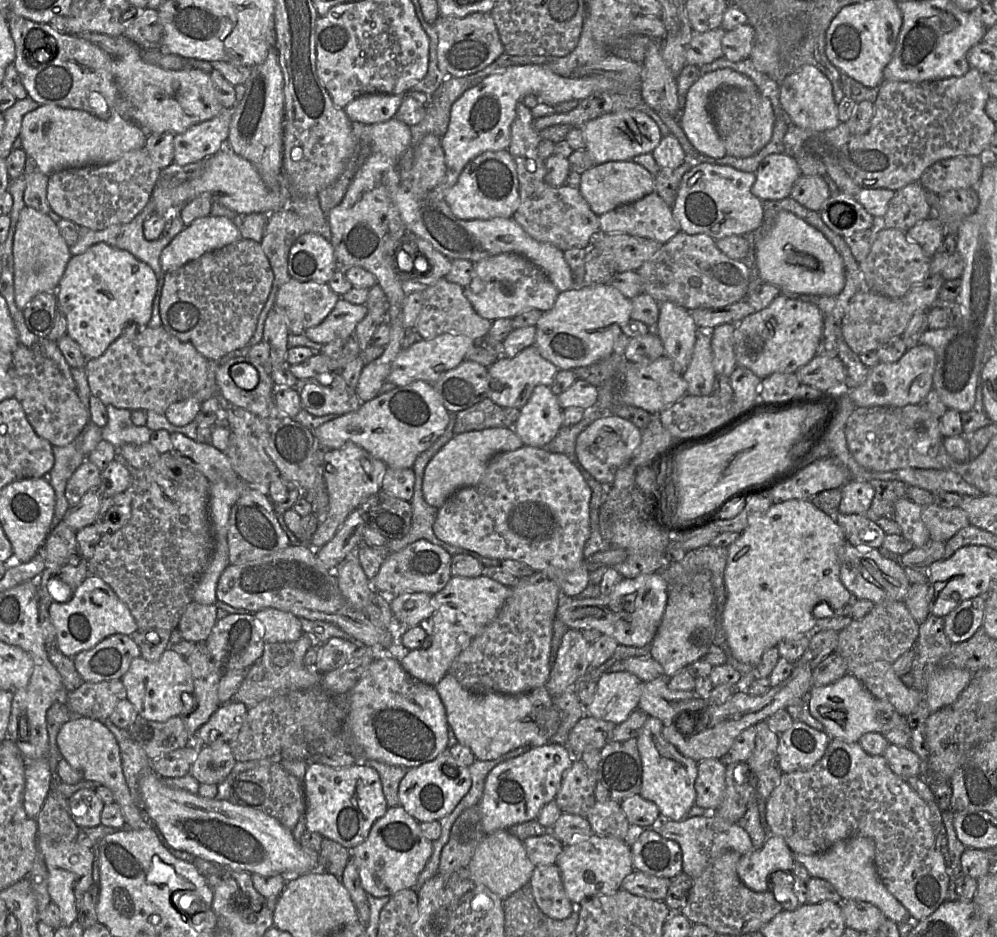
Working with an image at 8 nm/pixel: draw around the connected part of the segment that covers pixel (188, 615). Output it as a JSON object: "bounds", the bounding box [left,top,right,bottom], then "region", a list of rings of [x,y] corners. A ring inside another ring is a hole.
{"bounds":[177,602,217,642],"region":[[[190,602],[182,613],[177,628],[183,640],[205,642],[217,622],[215,604],[204,605]]]}

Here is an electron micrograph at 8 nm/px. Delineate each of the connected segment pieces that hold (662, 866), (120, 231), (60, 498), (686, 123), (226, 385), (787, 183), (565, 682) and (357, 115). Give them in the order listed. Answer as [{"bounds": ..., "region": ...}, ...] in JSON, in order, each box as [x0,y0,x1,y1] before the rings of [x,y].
[{"bounds":[630,829,682,879],"region":[[[656,829],[638,831],[630,842],[634,870],[668,879],[682,872],[679,845],[663,838]]]},{"bounds":[69,195,184,280],"region":[[[153,195],[143,208],[143,210],[134,217],[134,219],[127,224],[112,225],[103,230],[92,230],[86,227],[79,226],[79,238],[75,245],[69,247],[71,256],[77,256],[84,253],[89,247],[97,243],[106,243],[112,247],[125,250],[134,255],[138,260],[149,265],[155,272],[157,280],[165,279],[165,273],[162,271],[160,265],[160,256],[162,251],[169,245],[173,238],[180,233],[184,228],[184,223],[180,216],[171,217],[166,225],[162,236],[154,241],[148,241],[143,234],[144,221],[154,212]]]},{"bounds":[44,433,86,531],"region":[[[81,433],[67,446],[52,446],[54,463],[52,469],[44,475],[55,494],[55,509],[51,523],[51,531],[63,520],[70,507],[65,496],[65,488],[75,470],[86,460],[81,452]]]},{"bounds":[678,68,757,158],"region":[[[729,68],[702,74],[688,89],[684,107],[678,117],[679,124],[695,149],[713,158],[722,158],[727,155],[724,142],[716,130],[711,114],[711,97],[719,88],[725,86],[733,86],[744,90],[757,90],[757,86],[749,77]]]},{"bounds":[218,357,274,417],"region":[[[235,357],[218,363],[218,393],[227,404],[243,408],[258,417],[265,417],[274,408],[274,384],[267,365],[253,365],[258,373],[257,385],[251,390],[244,390],[236,386],[230,375],[231,366],[241,362],[249,363],[249,360],[247,357]]]},{"bounds":[751,152,802,201],"region":[[[785,152],[766,156],[754,173],[756,180],[752,185],[751,192],[761,201],[780,200],[789,197],[793,184],[802,175],[797,160]]]},{"bounds":[545,629,591,697],"region":[[[568,629],[561,639],[545,687],[551,697],[561,694],[591,668],[591,644],[580,630]]]},{"bounds":[344,94,405,125],"region":[[[364,94],[352,100],[344,109],[351,121],[364,125],[385,122],[394,117],[405,94]]]}]

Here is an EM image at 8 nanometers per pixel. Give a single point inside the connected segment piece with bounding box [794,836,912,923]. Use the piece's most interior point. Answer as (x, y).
(849, 865)

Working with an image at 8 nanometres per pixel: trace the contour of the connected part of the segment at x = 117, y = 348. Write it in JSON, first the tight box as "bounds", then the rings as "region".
{"bounds":[85,326,209,415],"region":[[[163,326],[143,330],[125,329],[107,350],[98,358],[88,359],[85,365],[91,394],[106,405],[119,409],[153,411],[164,415],[173,403],[193,397],[207,380],[209,360],[201,355],[193,345],[180,341],[168,333]]]}

